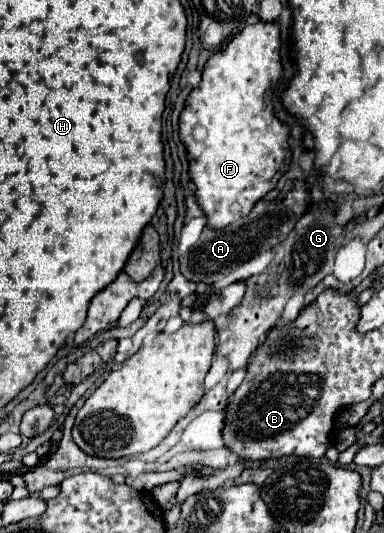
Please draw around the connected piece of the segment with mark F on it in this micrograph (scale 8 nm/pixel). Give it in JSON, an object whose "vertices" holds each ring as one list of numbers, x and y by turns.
{"vertices":[[257,22,245,26,221,54,213,54,199,86,189,94,179,118,179,136,189,152,189,176,197,186,197,202,207,216,207,226,223,228,251,212,253,204,265,196,287,172,291,148,287,146,289,128,275,116,271,94,279,86,283,68,279,60,281,30,277,22]]}

